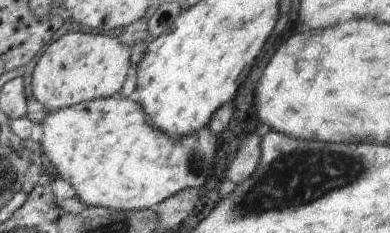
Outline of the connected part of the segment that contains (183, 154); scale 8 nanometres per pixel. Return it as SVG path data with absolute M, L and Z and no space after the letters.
M115 94L103 99L81 102L49 112L43 122L42 138L44 155L57 168L58 174L70 182L76 196L88 207L110 207L117 211L151 209L174 193L187 188L201 191L205 179L217 160L217 136L208 128L199 128L188 136L172 137L153 127L146 113L136 100Z

